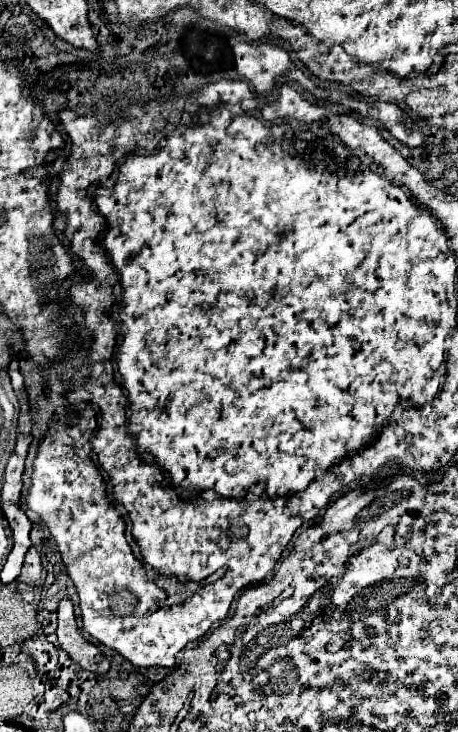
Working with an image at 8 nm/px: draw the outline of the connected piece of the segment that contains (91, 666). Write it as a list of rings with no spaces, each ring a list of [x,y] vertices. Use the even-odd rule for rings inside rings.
[[[60,600],[58,608],[58,640],[62,648],[70,654],[70,658],[80,664],[84,670],[96,672],[96,674],[106,674],[110,670],[110,662],[106,656],[102,656],[100,648],[88,642],[76,624],[74,616],[74,606],[70,600]]]

